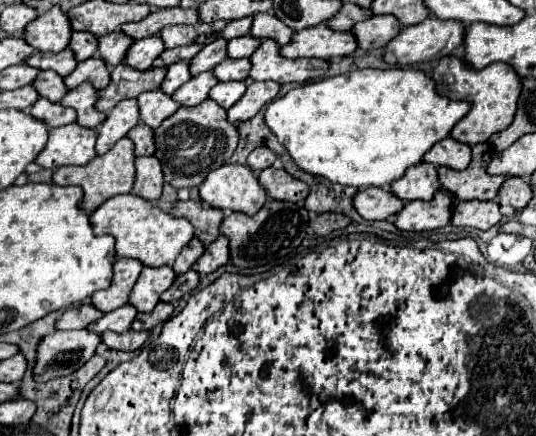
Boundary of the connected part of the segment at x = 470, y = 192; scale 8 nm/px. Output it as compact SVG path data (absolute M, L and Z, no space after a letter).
M478 143L472 147L472 163L464 171L452 171L450 167L438 167L438 177L444 189L452 191L458 199L470 201L496 201L504 177L494 177L486 173L492 159L492 147L488 143Z

